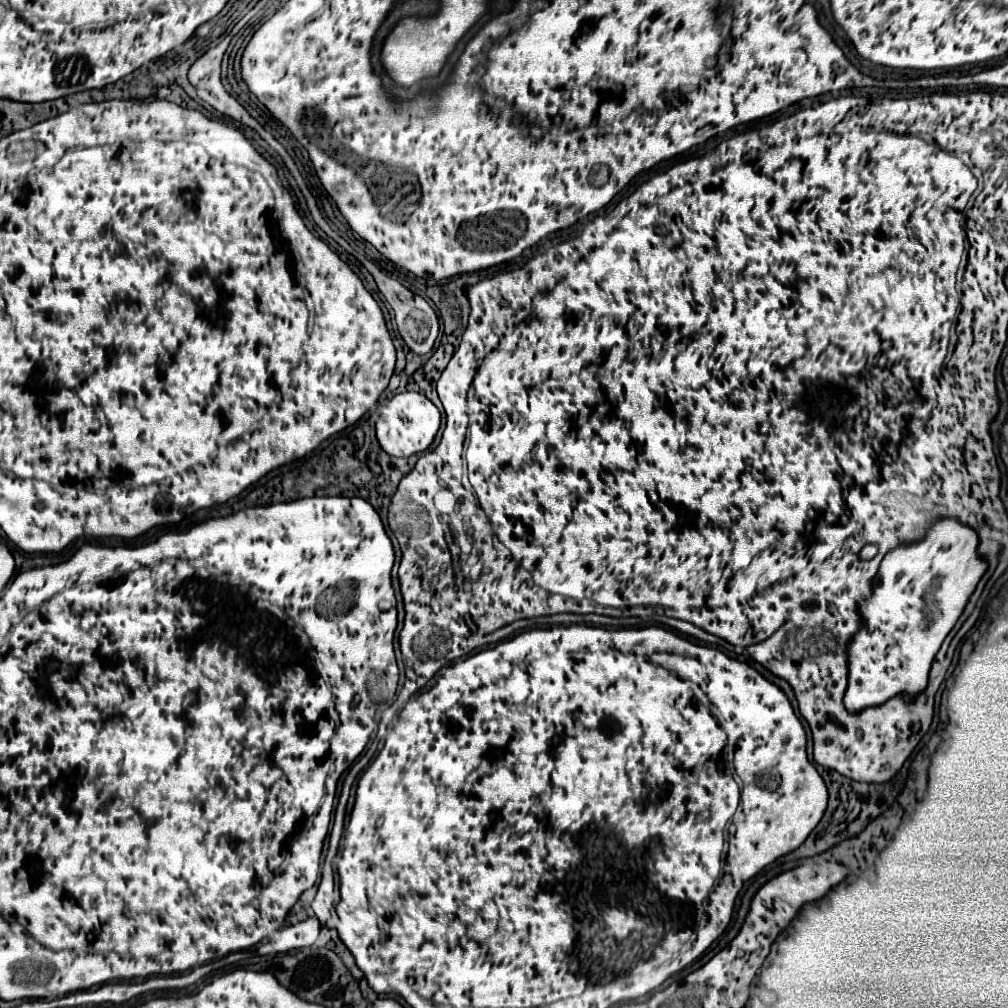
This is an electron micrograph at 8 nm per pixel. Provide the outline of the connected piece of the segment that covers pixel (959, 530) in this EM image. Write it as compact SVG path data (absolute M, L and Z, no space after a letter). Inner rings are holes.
M945 518L935 522L921 542L901 544L883 558L875 592L859 606L863 628L849 644L849 688L843 698L847 710L879 706L897 694L915 698L925 690L935 654L987 570L977 556L977 544L979 538L969 526ZM919 580L939 582L919 586Z

